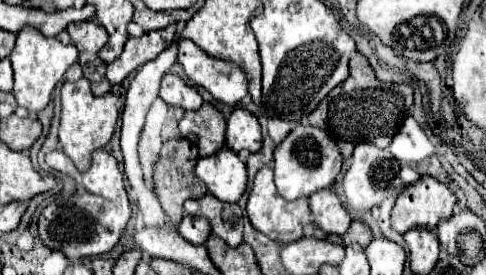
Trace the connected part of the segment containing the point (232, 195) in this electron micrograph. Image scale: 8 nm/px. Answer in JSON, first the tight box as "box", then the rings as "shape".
{"box":[196,148,248,202],"shape":[[[222,148],[196,164],[196,176],[208,186],[208,192],[222,202],[238,202],[248,184],[246,164],[230,148]]]}

